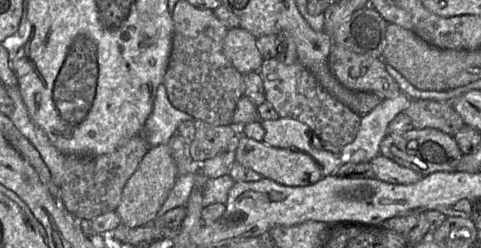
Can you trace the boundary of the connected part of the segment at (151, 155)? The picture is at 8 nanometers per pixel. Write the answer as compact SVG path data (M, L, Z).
M169 145L151 147L124 186L121 201L115 210L121 225L132 228L153 223L177 177L177 168Z

